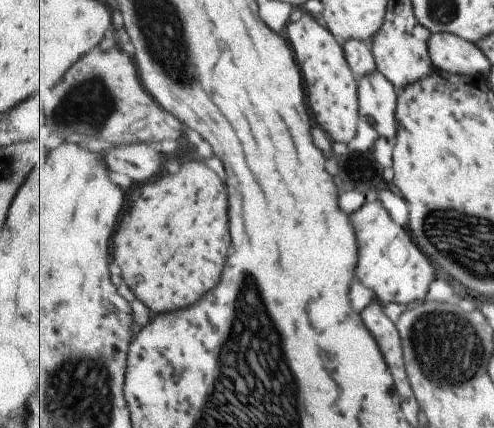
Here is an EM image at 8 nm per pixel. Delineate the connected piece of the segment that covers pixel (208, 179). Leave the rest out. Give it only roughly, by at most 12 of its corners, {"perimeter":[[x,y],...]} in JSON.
{"perimeter":[[203,161],[131,193],[113,253],[151,311],[221,281],[227,185]]}

